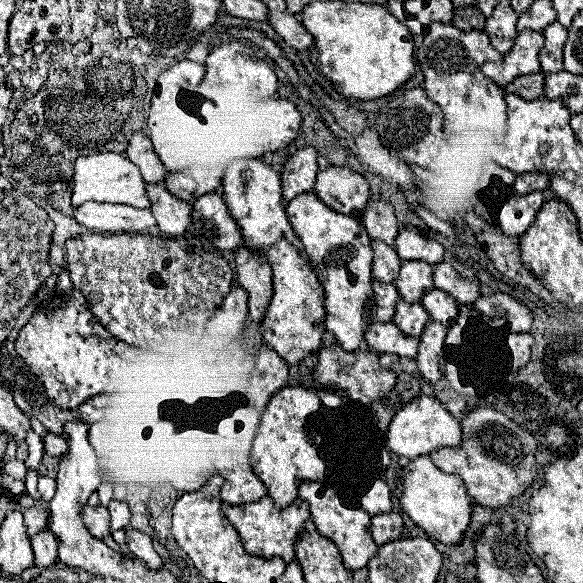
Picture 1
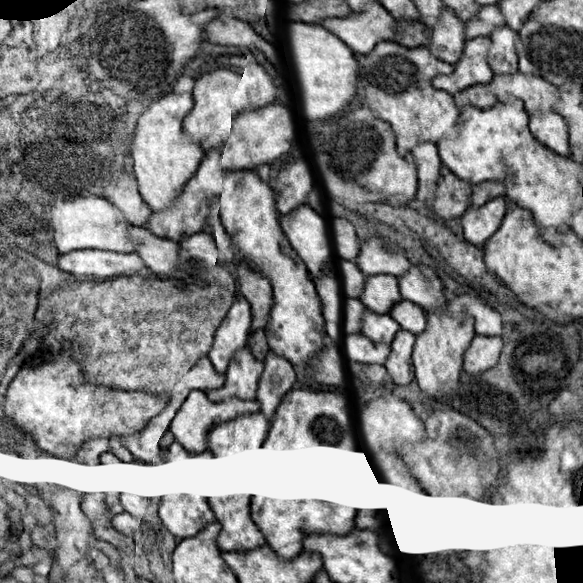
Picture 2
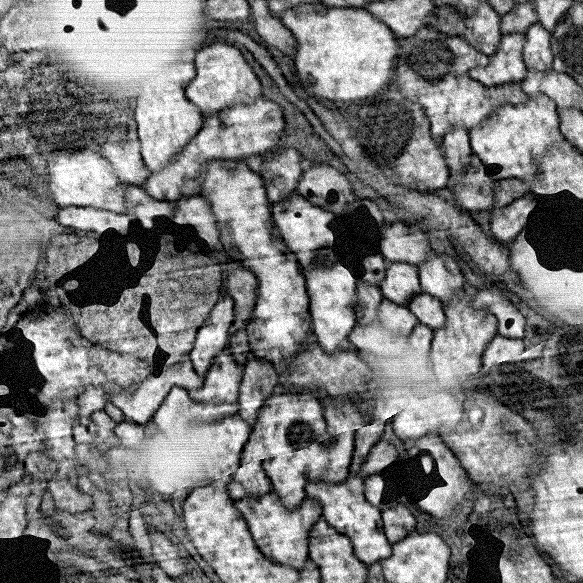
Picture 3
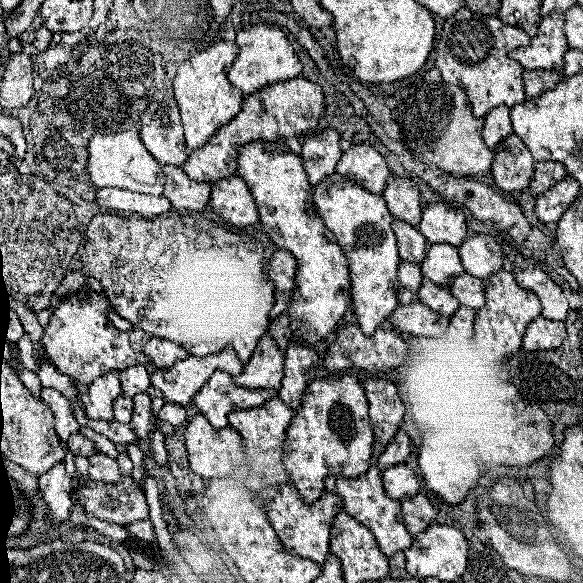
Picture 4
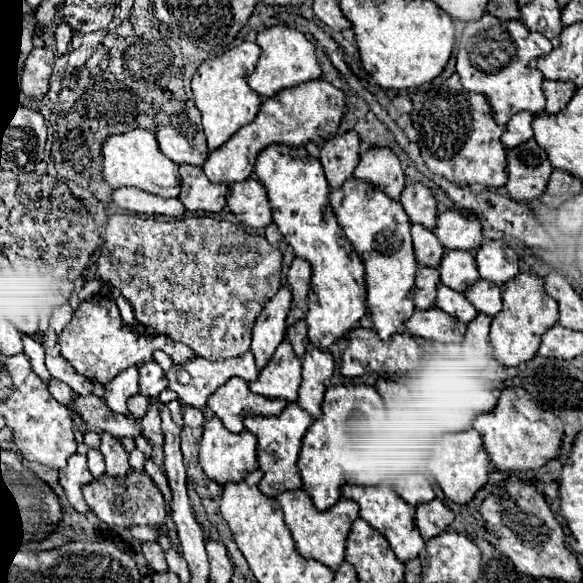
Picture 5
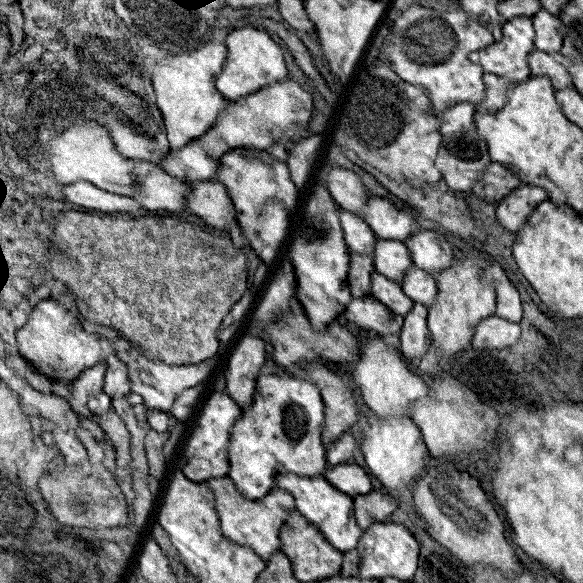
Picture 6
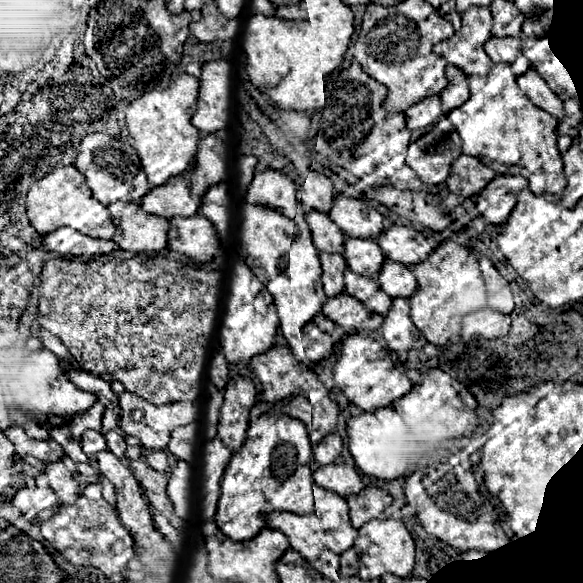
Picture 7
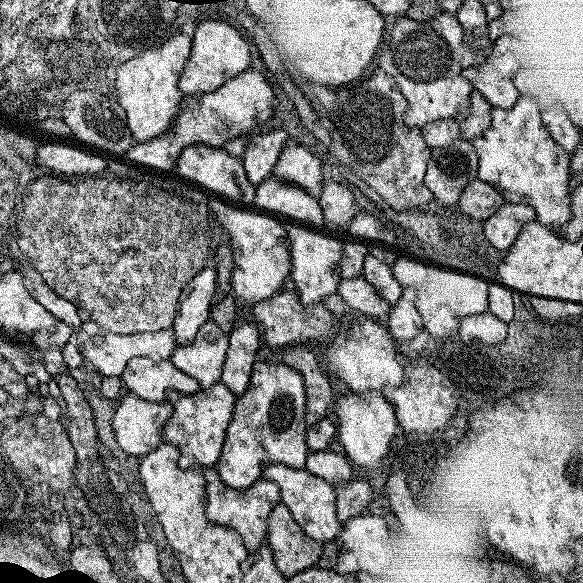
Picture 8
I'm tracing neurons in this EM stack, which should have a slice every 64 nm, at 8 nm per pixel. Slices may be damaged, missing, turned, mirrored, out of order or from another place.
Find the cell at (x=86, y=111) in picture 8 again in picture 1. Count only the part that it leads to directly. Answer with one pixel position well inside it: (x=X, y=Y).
(x=141, y=152)

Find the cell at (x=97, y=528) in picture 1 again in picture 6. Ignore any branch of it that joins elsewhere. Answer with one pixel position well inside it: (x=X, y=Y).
(x=67, y=443)

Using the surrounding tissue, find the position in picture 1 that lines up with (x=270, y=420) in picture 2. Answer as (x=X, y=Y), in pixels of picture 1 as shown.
(x=261, y=417)

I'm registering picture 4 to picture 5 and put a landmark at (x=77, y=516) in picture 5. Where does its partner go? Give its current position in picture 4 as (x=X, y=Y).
(x=62, y=515)

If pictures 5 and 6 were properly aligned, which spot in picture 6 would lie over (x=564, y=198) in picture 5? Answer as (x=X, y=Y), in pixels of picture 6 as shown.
(x=504, y=192)

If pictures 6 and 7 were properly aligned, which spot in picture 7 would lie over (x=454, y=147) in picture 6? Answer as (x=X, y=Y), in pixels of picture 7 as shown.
(x=426, y=142)

